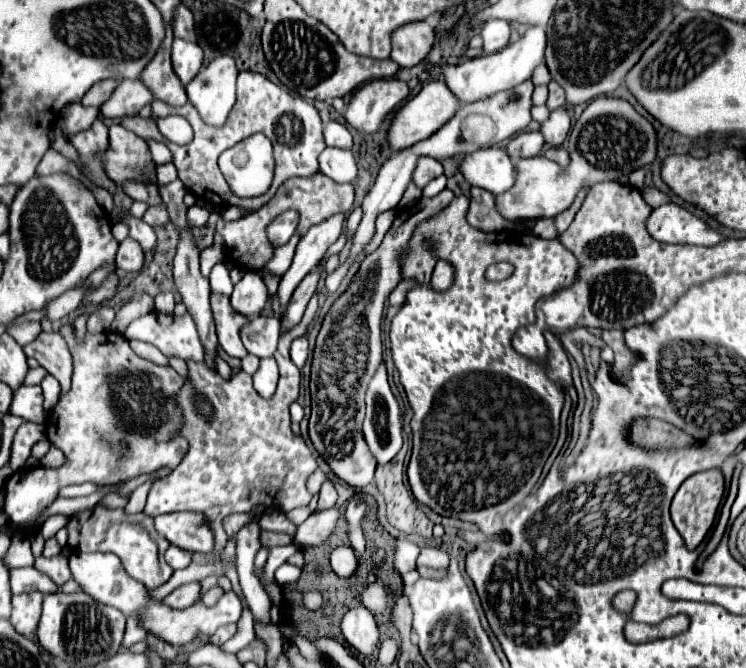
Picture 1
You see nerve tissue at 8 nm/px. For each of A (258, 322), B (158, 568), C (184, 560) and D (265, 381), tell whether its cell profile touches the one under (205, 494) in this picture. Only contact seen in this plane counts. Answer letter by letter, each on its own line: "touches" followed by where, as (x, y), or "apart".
A: touches (277, 344)
B: touches (147, 514)
C: apart
D: touches (276, 384)

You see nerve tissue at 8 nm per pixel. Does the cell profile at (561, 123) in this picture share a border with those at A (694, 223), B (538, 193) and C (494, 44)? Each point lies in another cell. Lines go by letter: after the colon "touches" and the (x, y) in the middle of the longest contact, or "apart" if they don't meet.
A: apart
B: touches (569, 132)
C: apart

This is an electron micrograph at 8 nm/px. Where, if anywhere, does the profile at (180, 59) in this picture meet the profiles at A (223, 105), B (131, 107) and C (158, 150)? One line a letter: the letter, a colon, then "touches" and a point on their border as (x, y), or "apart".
A: touches (195, 75)
B: apart
C: apart

